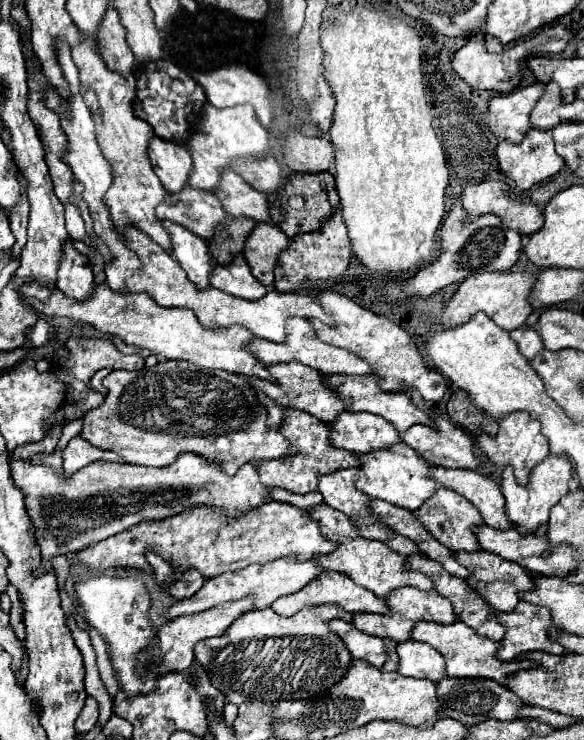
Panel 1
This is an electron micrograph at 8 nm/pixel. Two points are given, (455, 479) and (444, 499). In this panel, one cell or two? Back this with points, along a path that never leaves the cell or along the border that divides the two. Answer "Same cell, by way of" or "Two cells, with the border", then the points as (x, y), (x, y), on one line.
Two cells, with the border (442, 487), (458, 492), (471, 502), (485, 519), (486, 525)

